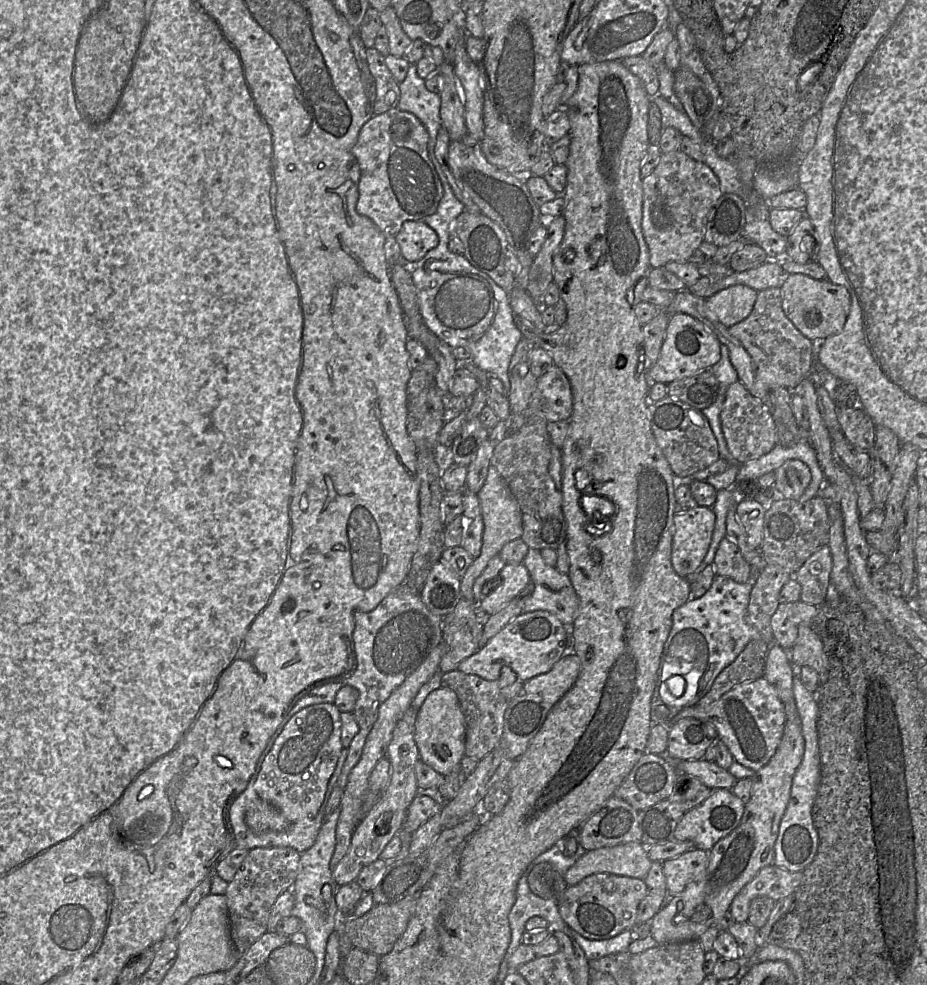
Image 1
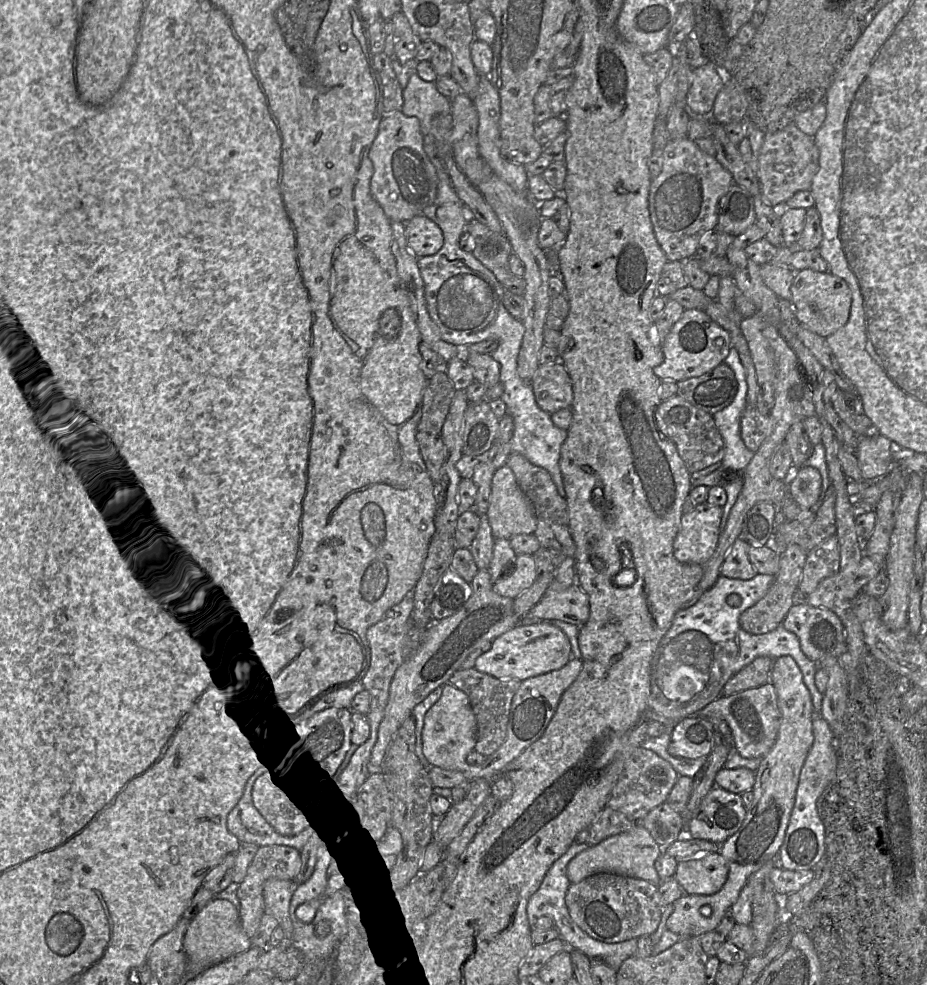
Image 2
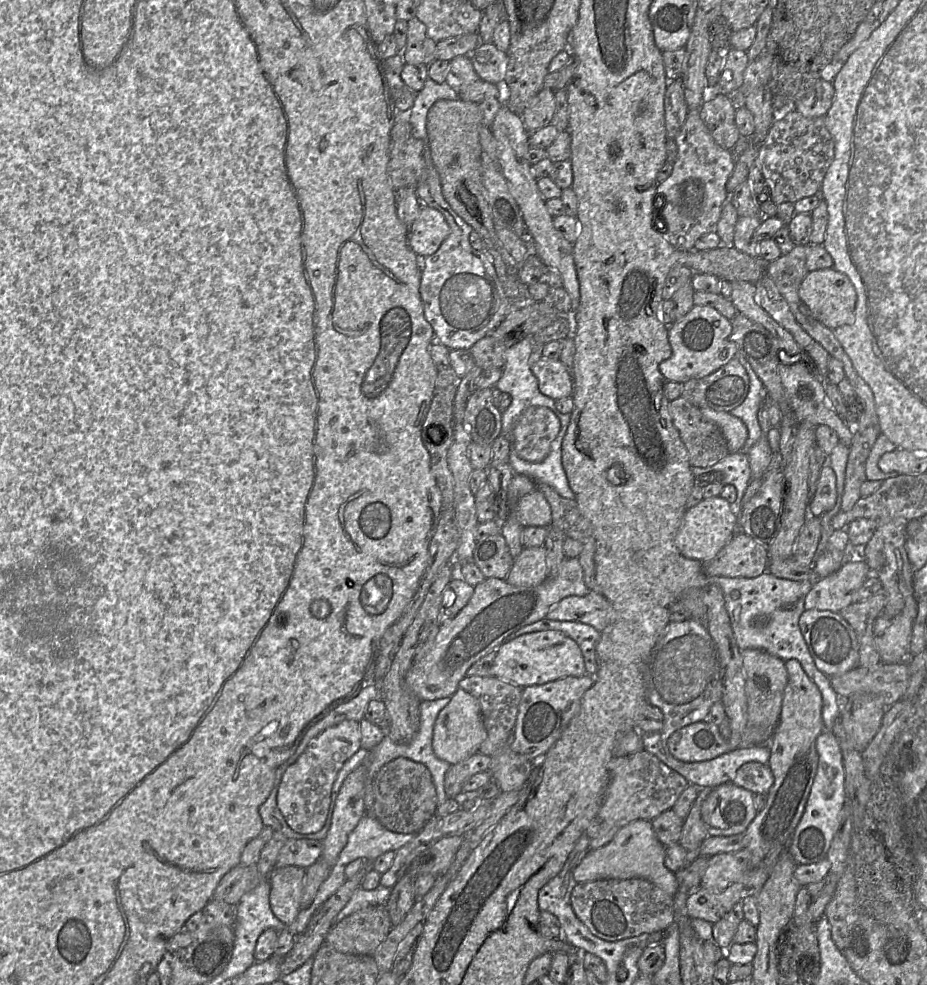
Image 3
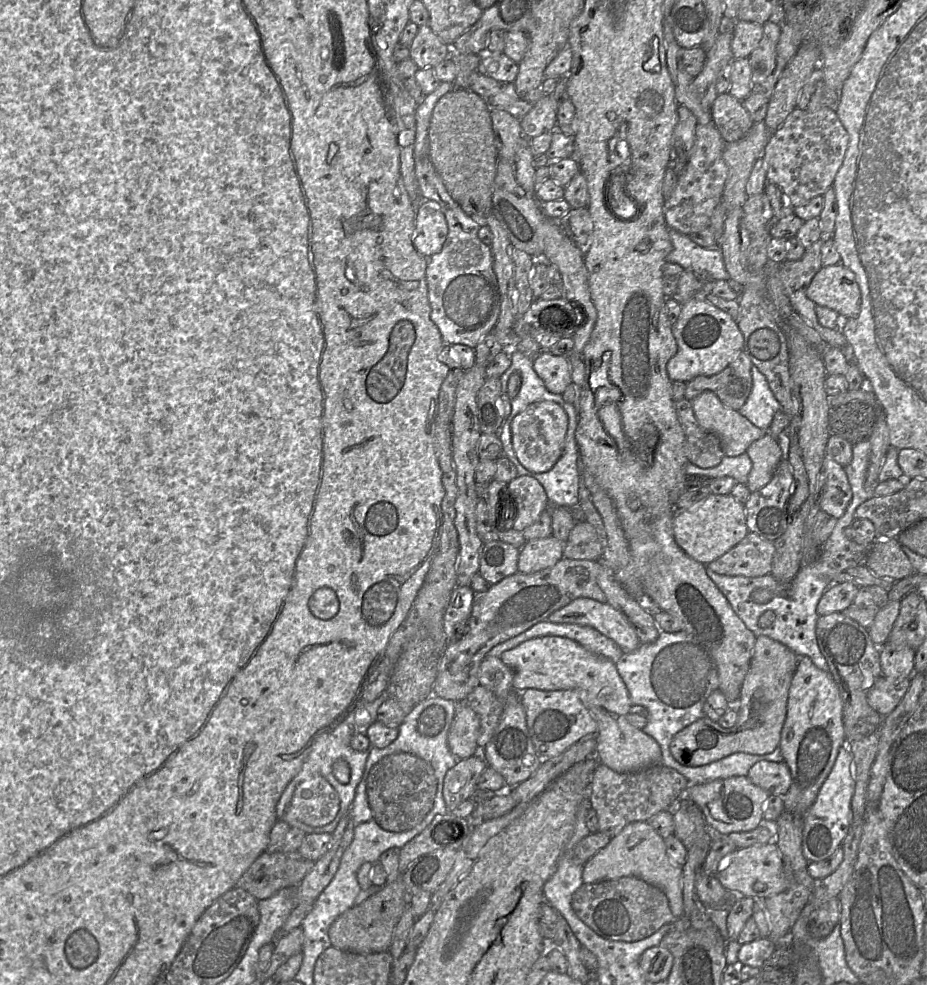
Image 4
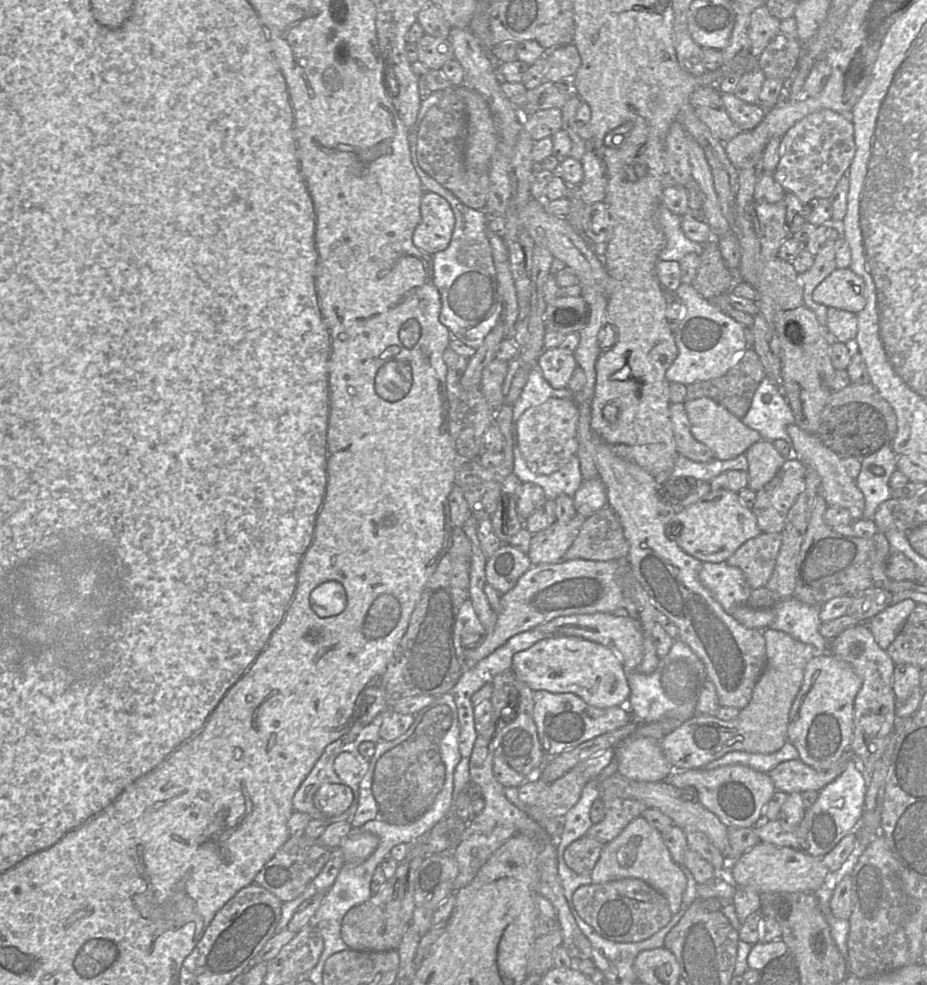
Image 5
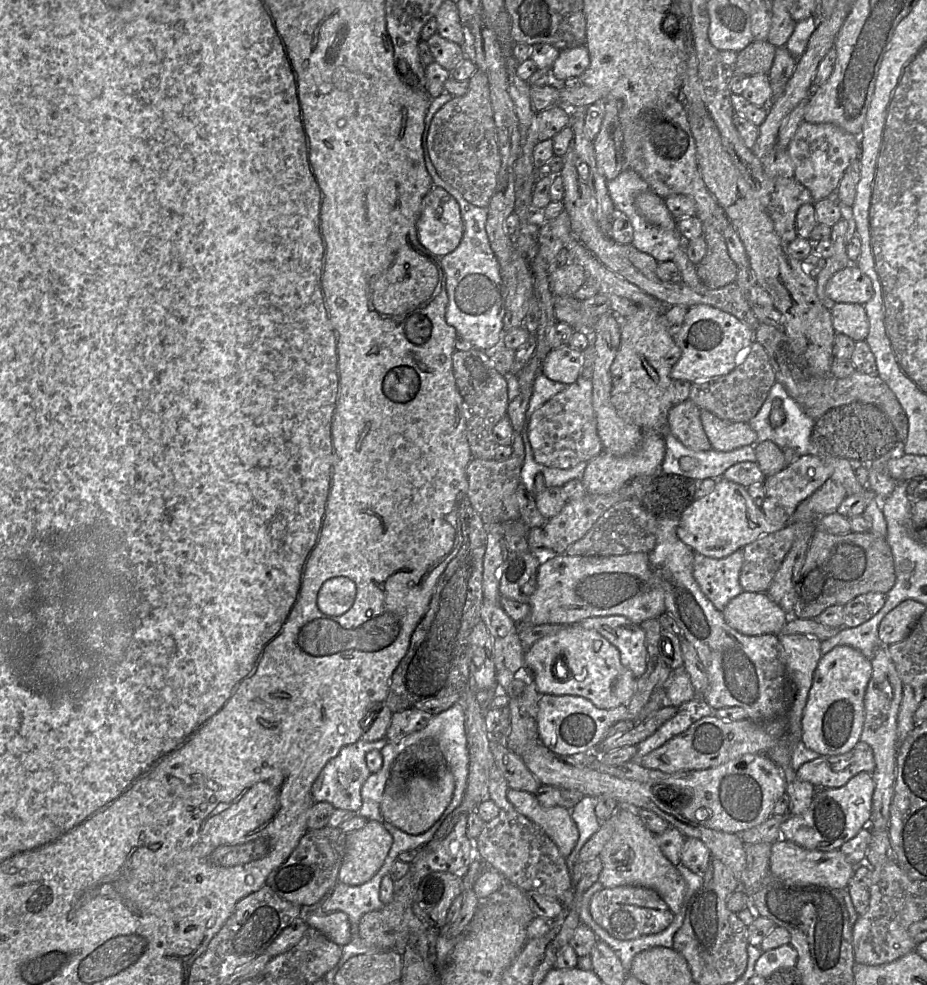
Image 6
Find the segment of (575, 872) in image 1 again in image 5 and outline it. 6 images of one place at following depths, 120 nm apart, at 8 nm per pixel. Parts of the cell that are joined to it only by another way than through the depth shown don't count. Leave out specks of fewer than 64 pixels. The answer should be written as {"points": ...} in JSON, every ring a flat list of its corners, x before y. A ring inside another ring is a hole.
{"points":[[641,816,633,819,616,838,604,845,590,877,591,884,602,884,623,878,641,879,664,895,672,915,680,910,687,886,687,878,681,865,672,859,662,833]]}

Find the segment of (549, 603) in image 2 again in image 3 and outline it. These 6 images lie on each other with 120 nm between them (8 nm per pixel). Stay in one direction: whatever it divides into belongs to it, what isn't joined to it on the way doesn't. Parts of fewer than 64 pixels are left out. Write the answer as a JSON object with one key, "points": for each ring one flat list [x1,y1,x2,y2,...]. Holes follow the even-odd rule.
{"points":[[590,590,585,596,568,596,562,599,550,609,545,618,579,622,602,632,612,622,612,609,599,592]]}

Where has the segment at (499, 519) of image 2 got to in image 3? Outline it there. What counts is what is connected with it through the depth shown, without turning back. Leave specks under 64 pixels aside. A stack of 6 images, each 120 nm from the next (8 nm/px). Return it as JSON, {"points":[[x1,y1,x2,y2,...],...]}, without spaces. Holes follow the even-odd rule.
{"points":[[537,489,518,500,514,514,524,528,530,526,549,527,551,524,550,505,545,496]]}

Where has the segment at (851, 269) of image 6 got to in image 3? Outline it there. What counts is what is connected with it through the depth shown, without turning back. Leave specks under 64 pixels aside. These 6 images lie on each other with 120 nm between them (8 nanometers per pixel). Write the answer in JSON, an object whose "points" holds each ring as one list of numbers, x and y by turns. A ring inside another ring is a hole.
{"points":[[825,268,809,271,802,280,798,294,812,317,832,330,850,323,857,303,856,289,849,277,836,269]]}

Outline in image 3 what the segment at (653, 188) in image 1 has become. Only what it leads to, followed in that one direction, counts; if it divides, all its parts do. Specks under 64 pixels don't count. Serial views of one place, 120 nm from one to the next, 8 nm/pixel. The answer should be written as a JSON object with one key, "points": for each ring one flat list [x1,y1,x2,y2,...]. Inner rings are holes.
{"points":[[699,109,688,111,687,118,679,133,673,139,677,146,677,157,671,175,656,188,655,221,657,229,665,239,681,251,695,250,695,242,703,235,715,231,721,209,728,200,726,184,735,167,735,155,719,146,700,117]]}

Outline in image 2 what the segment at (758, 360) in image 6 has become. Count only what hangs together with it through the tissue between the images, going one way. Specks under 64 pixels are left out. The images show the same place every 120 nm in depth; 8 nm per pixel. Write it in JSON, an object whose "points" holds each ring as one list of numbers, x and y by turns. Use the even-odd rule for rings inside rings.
{"points":[[722,363,701,376,677,382,676,395,713,415,731,404,737,388,732,369]]}

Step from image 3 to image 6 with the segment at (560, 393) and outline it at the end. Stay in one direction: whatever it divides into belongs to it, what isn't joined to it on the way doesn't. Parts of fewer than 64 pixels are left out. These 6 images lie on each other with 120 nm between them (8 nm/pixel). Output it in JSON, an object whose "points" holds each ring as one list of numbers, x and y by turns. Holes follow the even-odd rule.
{"points":[[565,345,548,352,541,373,552,381,569,385,580,377,582,365,582,352]]}

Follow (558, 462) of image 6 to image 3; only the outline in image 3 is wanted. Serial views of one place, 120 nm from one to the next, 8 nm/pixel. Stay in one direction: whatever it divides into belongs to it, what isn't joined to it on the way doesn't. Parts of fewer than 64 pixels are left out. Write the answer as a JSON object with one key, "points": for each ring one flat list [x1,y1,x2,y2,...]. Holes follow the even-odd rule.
{"points":[[531,406,514,422,512,436,516,455,527,462,542,462,561,428,554,411,543,406]]}

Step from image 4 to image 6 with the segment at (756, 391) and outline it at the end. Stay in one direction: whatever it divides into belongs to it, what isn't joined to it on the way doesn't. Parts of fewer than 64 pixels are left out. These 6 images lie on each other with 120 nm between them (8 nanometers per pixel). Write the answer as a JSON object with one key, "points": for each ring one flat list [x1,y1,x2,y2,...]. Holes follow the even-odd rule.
{"points":[[778,381,771,387,768,398,748,424,757,434,757,443,770,440,780,449,791,448,800,456,817,454,811,440,815,421,803,412,797,402,787,393,785,387],[779,409,784,412,784,420,780,425,773,426,771,414,774,410]]}

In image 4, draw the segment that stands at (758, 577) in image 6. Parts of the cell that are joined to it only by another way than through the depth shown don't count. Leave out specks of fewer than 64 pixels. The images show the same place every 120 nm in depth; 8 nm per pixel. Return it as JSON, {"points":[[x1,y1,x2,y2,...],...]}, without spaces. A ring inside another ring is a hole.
{"points":[[748,533,738,544,706,566,720,575,761,577,771,573,774,553,774,542]]}

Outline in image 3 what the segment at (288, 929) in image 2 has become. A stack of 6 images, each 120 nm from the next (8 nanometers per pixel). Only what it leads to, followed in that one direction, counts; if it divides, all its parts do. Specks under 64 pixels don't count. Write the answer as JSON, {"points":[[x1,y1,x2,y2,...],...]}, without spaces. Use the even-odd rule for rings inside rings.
{"points":[[287,866,274,869,269,875,270,906,274,915,290,926,300,911,306,869]]}

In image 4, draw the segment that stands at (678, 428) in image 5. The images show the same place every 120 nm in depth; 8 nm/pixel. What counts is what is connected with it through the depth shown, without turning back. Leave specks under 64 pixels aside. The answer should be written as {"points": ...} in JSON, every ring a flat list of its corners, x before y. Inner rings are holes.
{"points":[[682,399,673,407,685,436,688,463,704,469,719,465,725,456,720,440,698,425,691,402]]}

